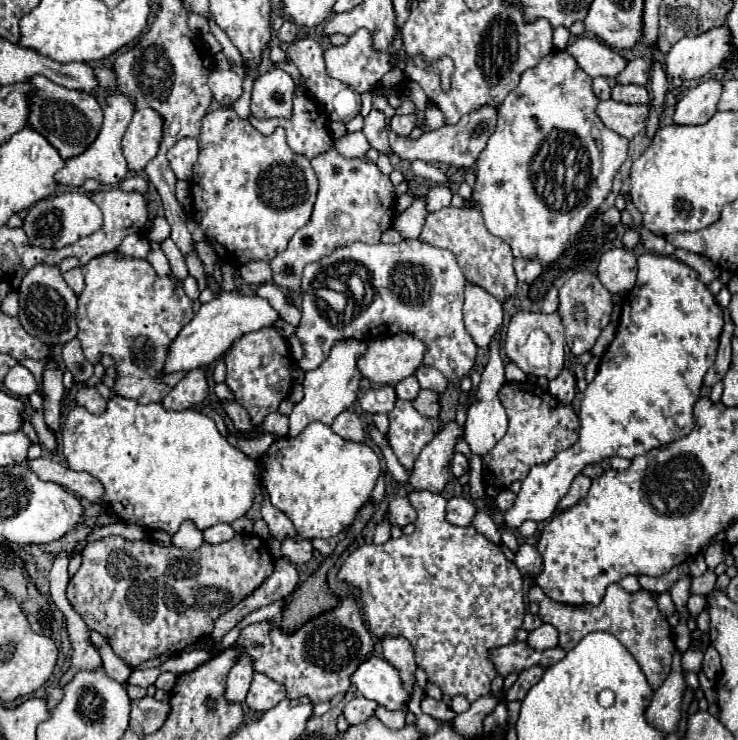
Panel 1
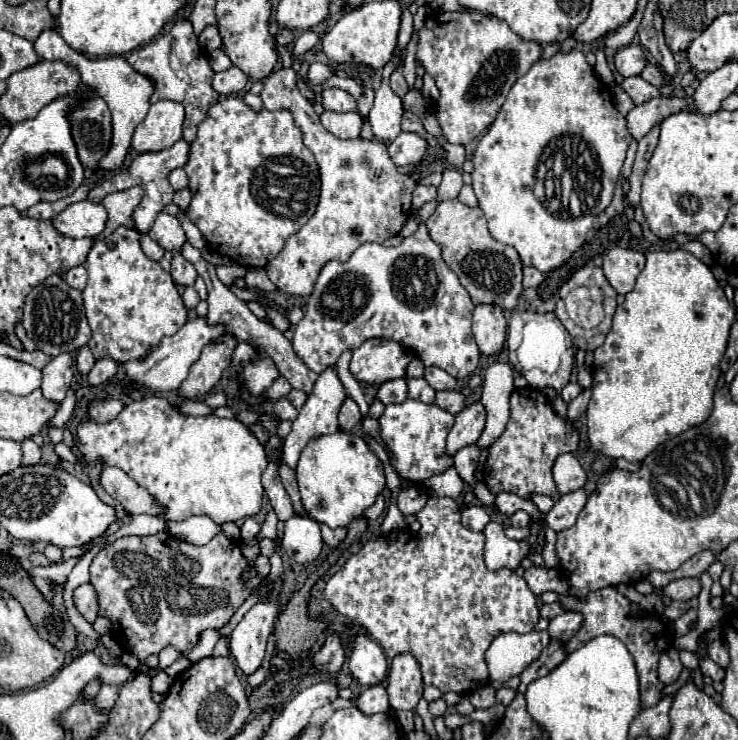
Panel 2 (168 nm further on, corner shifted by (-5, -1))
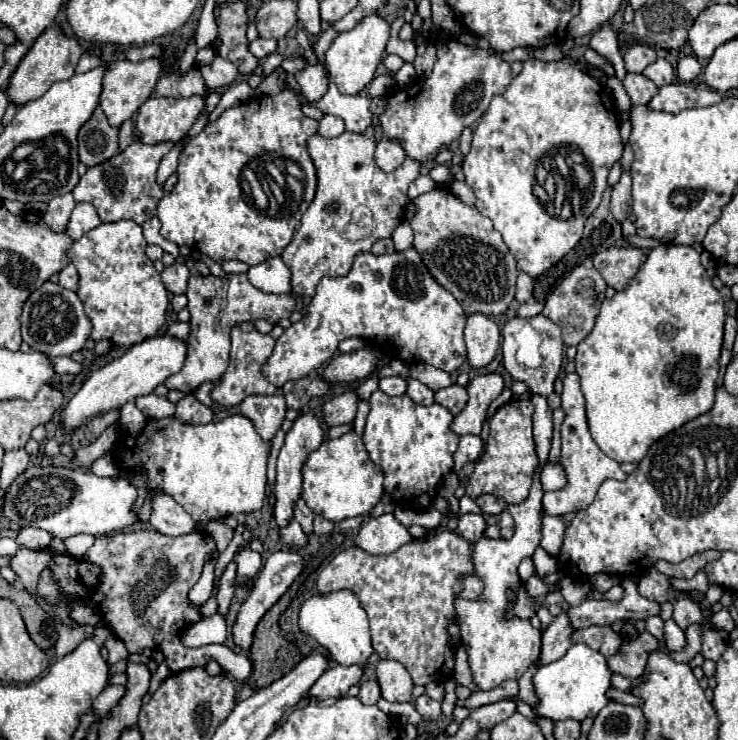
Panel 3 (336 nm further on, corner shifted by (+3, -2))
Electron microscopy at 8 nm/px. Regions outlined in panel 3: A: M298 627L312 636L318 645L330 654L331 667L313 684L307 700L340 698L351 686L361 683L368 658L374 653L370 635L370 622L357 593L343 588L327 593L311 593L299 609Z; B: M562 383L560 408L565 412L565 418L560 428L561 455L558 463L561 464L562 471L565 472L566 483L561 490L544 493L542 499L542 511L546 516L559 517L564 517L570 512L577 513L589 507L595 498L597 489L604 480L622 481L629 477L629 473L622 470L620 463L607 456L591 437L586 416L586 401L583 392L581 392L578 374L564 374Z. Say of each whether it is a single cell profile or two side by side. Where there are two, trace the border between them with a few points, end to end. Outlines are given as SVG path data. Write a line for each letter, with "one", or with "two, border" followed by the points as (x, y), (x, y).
A: two, border (331, 662), (343, 665), (357, 663), (363, 666)
B: one

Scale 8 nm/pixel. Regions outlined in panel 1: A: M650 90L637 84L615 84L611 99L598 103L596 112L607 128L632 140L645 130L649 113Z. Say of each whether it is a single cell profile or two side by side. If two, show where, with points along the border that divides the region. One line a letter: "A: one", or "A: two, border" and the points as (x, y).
A: two, border (610, 99), (633, 104), (647, 104)

